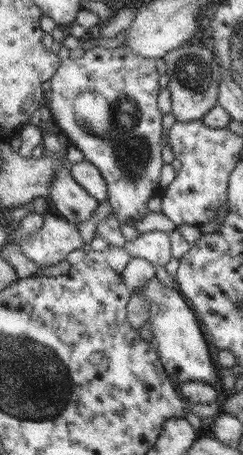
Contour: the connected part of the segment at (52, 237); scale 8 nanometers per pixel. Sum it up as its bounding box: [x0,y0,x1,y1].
[17,212,85,273]

